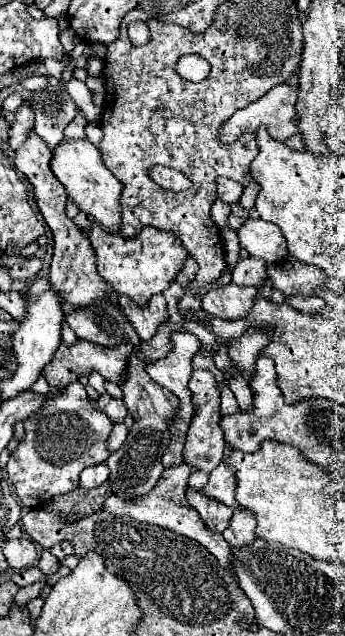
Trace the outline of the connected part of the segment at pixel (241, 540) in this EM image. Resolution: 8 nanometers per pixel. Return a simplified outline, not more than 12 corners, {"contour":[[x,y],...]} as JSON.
{"contour":[[236,509],[224,539],[230,547],[254,541],[256,517]]}

